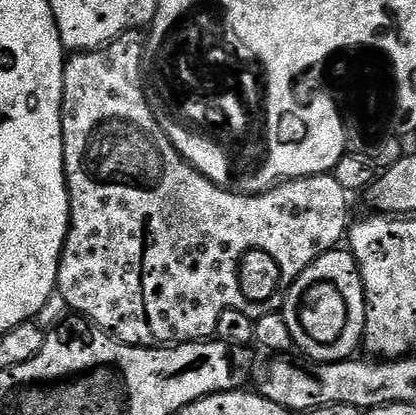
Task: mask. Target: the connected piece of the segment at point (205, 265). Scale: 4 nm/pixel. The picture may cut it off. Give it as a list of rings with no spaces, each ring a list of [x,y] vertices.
[[[128,32],[122,34],[117,40],[113,40],[109,45],[101,47],[99,50],[88,50],[86,52],[75,52],[66,59],[63,68],[63,159],[65,160],[65,176],[67,177],[67,191],[69,192],[69,208],[71,209],[71,227],[67,230],[67,243],[63,246],[63,255],[59,261],[59,280],[57,283],[57,292],[67,301],[68,307],[76,315],[82,316],[99,326],[108,334],[116,337],[121,342],[127,342],[131,346],[158,346],[160,344],[178,344],[180,342],[204,341],[214,333],[214,319],[215,314],[225,310],[236,310],[238,306],[243,304],[246,298],[245,292],[239,292],[237,288],[237,278],[235,278],[235,264],[243,262],[243,268],[251,266],[254,270],[253,274],[257,280],[262,279],[263,271],[265,271],[265,278],[271,282],[274,280],[275,271],[279,270],[283,273],[284,283],[290,284],[295,281],[295,278],[301,273],[305,272],[305,268],[309,268],[314,264],[316,258],[320,258],[322,254],[327,254],[330,250],[336,249],[340,245],[339,242],[344,241],[345,235],[349,230],[349,217],[347,218],[347,198],[349,198],[349,191],[341,188],[341,184],[337,184],[334,173],[328,172],[326,174],[307,174],[303,178],[289,178],[274,186],[271,190],[266,190],[263,194],[234,194],[228,190],[222,190],[219,187],[218,181],[209,179],[203,175],[204,171],[200,167],[192,166],[183,155],[177,152],[177,148],[172,144],[171,138],[165,136],[165,132],[159,126],[159,118],[151,110],[151,104],[148,95],[145,93],[145,74],[143,69],[143,60],[145,57],[145,38],[139,32]]]

